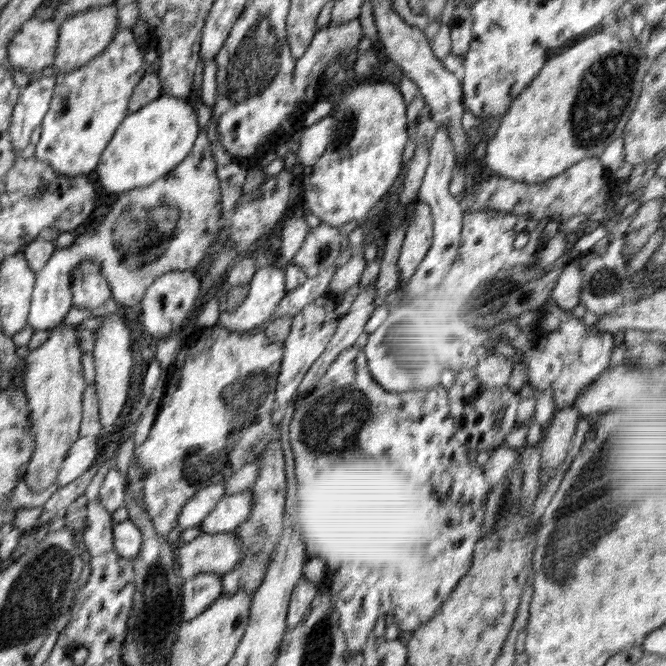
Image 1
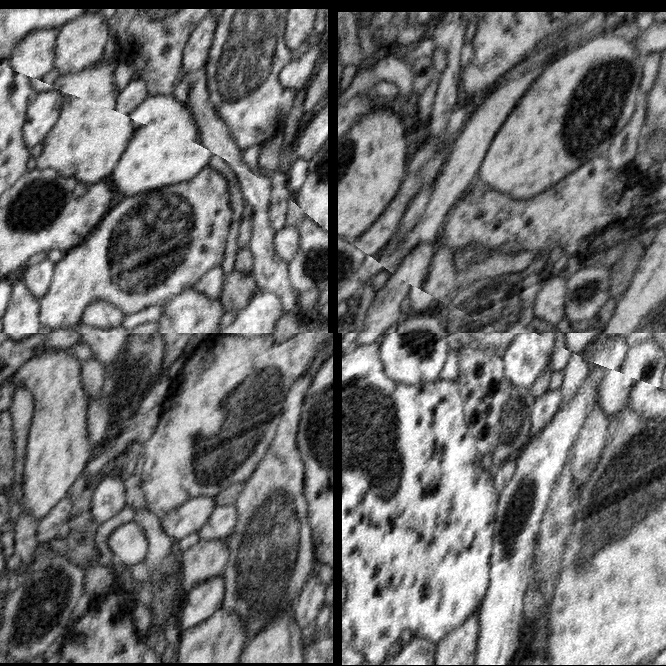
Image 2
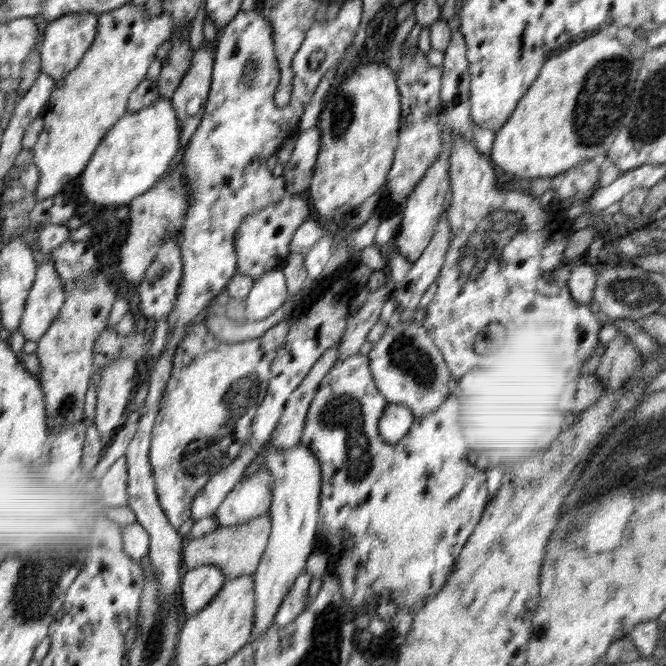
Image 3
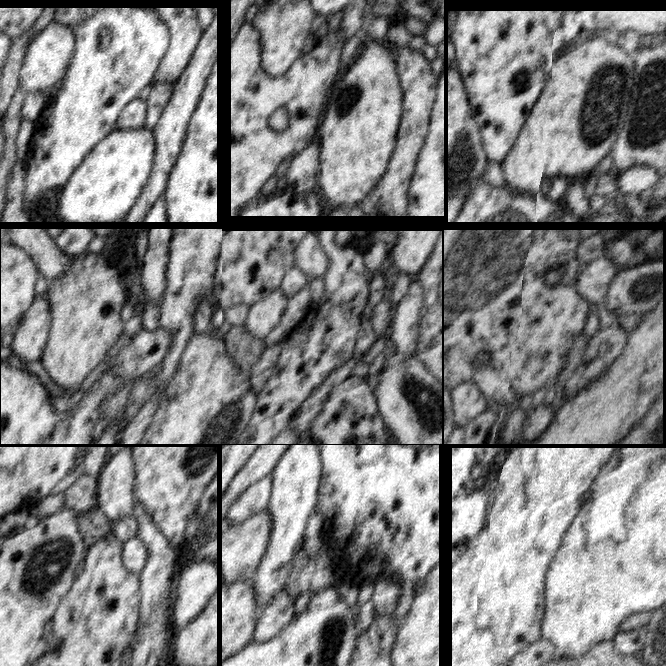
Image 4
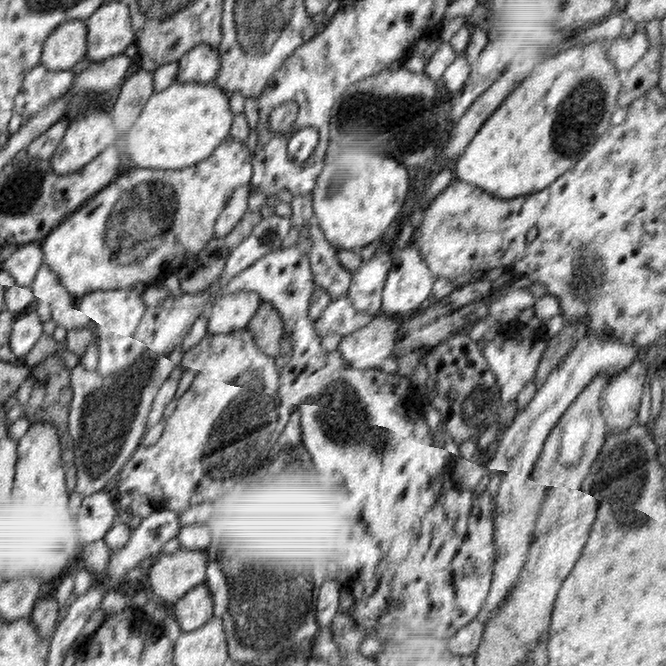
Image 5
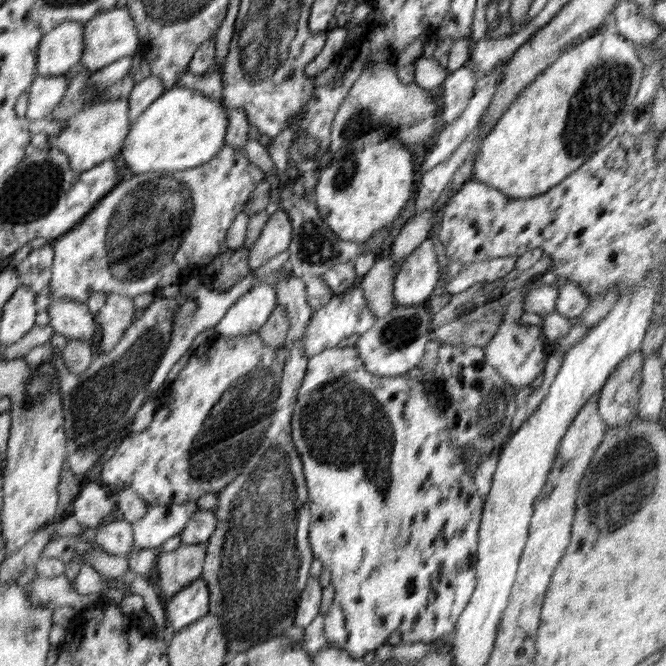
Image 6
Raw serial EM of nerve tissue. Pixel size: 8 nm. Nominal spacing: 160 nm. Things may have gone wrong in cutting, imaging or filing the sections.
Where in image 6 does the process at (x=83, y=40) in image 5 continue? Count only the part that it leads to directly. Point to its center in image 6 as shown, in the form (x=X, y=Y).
(x=63, y=49)

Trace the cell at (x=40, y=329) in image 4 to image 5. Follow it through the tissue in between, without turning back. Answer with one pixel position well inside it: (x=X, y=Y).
(x=152, y=220)

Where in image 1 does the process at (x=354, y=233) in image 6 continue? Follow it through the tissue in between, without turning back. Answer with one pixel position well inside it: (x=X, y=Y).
(x=363, y=159)

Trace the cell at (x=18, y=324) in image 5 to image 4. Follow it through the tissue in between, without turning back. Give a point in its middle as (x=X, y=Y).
(x=5, y=278)

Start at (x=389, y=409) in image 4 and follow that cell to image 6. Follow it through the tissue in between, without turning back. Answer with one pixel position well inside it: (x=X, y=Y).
(x=395, y=345)

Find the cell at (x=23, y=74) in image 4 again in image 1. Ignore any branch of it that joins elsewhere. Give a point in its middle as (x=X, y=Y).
(x=84, y=36)

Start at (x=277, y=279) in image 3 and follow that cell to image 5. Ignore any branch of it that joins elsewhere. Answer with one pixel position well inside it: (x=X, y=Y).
(x=231, y=314)

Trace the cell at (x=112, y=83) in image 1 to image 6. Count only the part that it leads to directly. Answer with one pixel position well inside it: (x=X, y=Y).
(x=95, y=131)

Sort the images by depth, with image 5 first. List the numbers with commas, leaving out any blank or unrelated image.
5, 6, 2, 1, 3, 4

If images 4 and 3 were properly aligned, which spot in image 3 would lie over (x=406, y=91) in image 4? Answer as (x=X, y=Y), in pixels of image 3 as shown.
(x=399, y=89)

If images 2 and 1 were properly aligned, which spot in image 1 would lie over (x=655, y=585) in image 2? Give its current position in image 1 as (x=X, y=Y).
(x=638, y=582)

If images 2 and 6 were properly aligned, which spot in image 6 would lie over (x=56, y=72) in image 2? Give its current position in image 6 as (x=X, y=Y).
(x=70, y=68)

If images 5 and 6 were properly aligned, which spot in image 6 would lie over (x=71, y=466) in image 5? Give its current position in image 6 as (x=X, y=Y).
(x=61, y=463)

